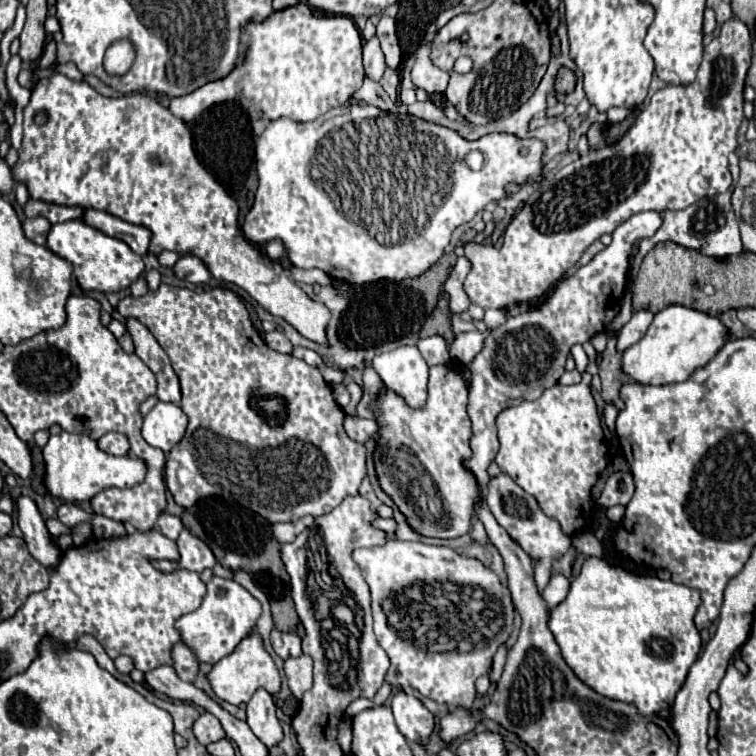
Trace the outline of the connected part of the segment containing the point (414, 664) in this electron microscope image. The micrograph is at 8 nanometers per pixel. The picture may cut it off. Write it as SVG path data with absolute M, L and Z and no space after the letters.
M390 539L382 547L356 549L352 557L372 589L374 633L390 657L386 679L402 687L412 687L436 703L472 709L476 679L492 671L494 653L510 639L514 629L514 605L508 587L502 585L498 575L482 561L462 557L450 547L426 545L420 541Z

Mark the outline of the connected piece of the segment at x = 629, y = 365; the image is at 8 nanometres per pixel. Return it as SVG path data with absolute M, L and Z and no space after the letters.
M670 305L654 315L654 321L646 335L622 353L622 373L642 385L666 385L674 381L686 381L690 373L706 365L726 341L726 327L720 319L702 311Z

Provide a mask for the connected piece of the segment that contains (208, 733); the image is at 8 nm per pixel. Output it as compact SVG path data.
M204 711L204 713L196 719L196 723L194 723L194 737L198 739L198 743L208 745L208 743L214 743L214 741L224 739L226 733L224 733L220 721L218 721L214 715L210 715L208 711Z

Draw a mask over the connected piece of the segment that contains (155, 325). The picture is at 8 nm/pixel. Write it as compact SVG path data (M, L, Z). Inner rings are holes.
M162 283L158 291L148 291L138 299L124 297L116 309L122 317L134 317L150 329L168 353L180 379L180 409L190 417L190 423L186 435L172 447L166 459L166 487L180 507L190 509L198 499L218 495L242 503L270 523L278 523L296 521L304 515L318 517L330 513L348 495L358 495L358 487L366 477L366 449L346 435L342 427L344 411L332 397L330 385L318 367L266 347L254 329L246 305L236 293L224 287L196 293L186 287ZM268 395L284 397L288 403L284 427L278 427L278 431L270 431L270 419L256 415L252 407L258 397Z

